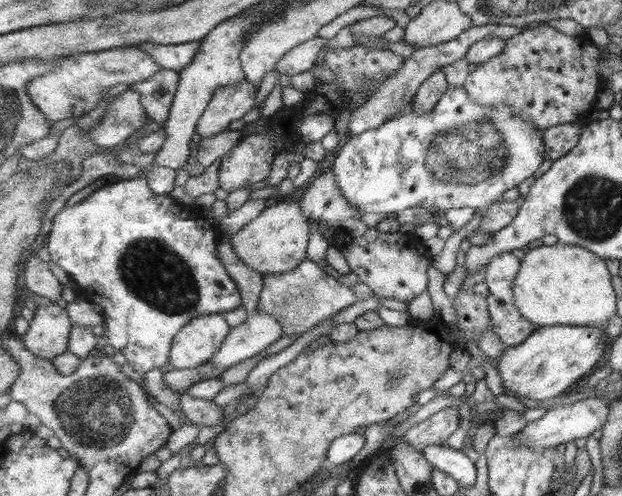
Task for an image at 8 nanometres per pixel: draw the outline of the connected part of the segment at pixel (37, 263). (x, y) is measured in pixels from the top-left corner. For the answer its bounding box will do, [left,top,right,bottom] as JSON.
[25,254,62,303]

